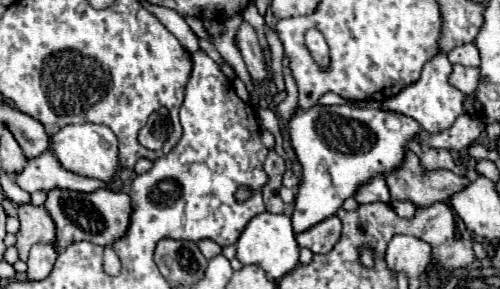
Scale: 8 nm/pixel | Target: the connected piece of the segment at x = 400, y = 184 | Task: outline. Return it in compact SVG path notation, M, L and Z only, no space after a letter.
M408 152L404 164L392 174L384 176L384 180L388 182L392 200L408 200L416 208L426 208L434 202L446 202L452 192L460 192L460 188L470 184L466 176L454 174L450 170L426 172L418 166L418 156L414 152Z

